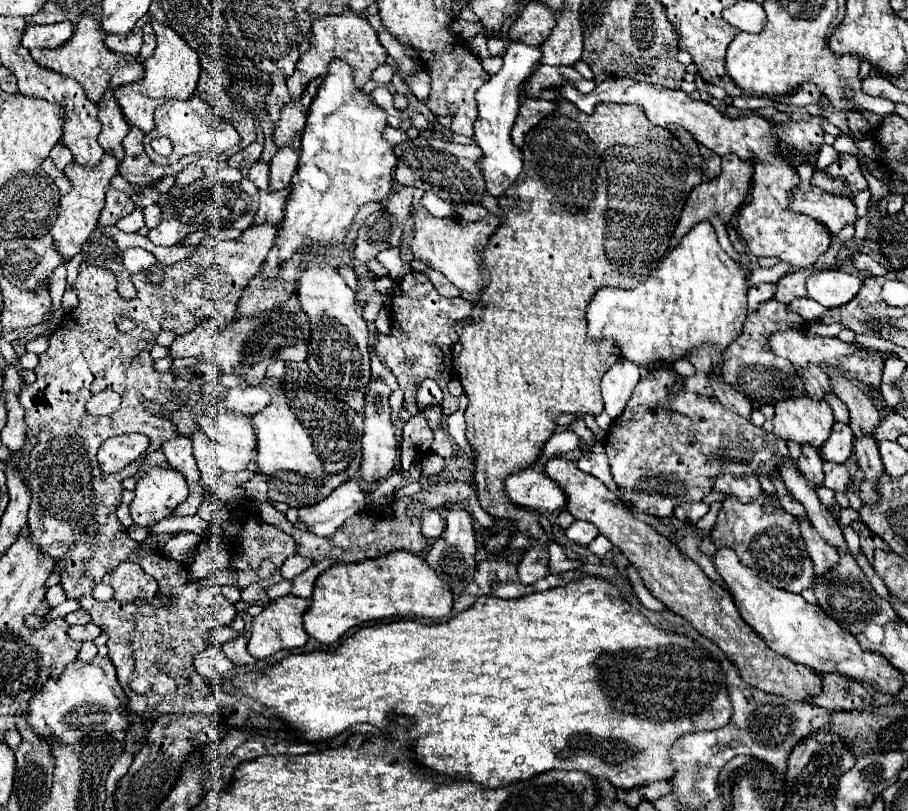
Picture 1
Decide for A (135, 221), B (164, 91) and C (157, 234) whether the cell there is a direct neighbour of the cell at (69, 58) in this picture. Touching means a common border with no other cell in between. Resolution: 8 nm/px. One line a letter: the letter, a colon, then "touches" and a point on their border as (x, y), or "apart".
A: apart
B: touches (135, 81)
C: apart

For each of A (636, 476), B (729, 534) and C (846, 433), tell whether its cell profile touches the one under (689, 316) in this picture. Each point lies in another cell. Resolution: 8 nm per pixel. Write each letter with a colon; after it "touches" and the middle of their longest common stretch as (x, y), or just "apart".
A: touches (711, 353)
B: apart
C: apart

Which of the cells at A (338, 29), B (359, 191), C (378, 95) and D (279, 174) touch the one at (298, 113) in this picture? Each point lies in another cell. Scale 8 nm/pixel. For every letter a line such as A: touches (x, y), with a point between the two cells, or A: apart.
A: touches (306, 86)
B: touches (307, 113)
C: apart
D: touches (290, 147)

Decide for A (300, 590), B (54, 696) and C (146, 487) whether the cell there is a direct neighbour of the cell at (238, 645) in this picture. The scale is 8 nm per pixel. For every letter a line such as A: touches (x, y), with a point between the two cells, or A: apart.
A: apart
B: apart
C: apart

